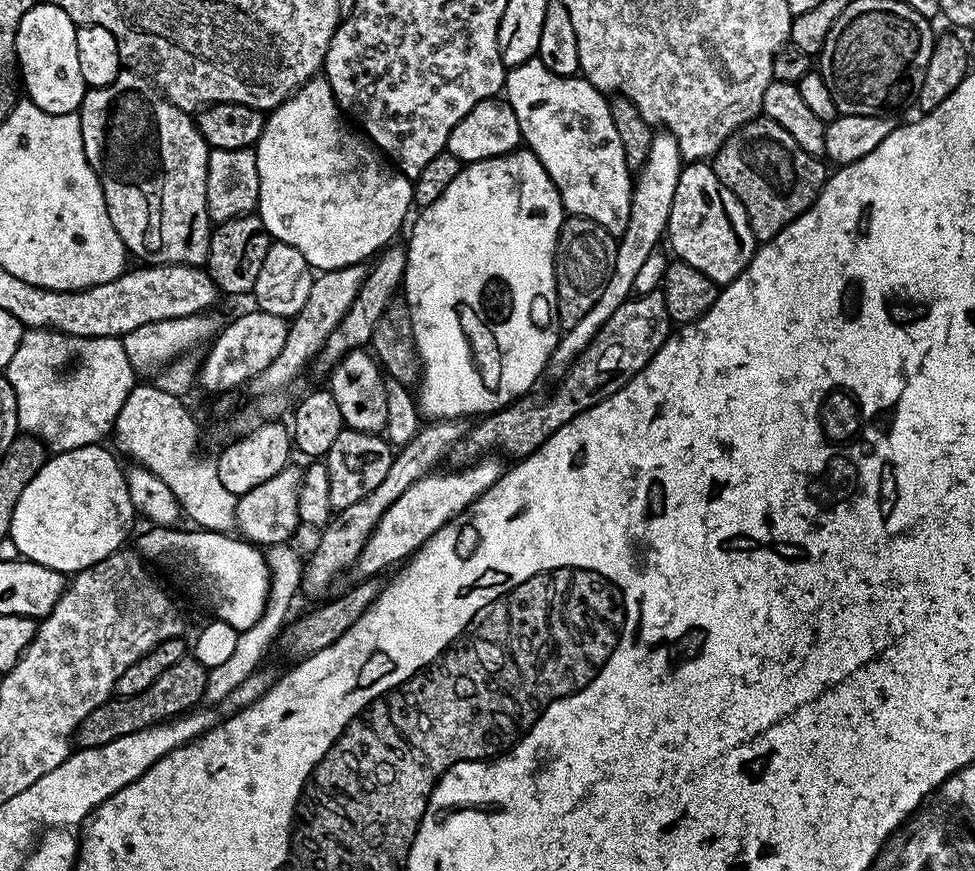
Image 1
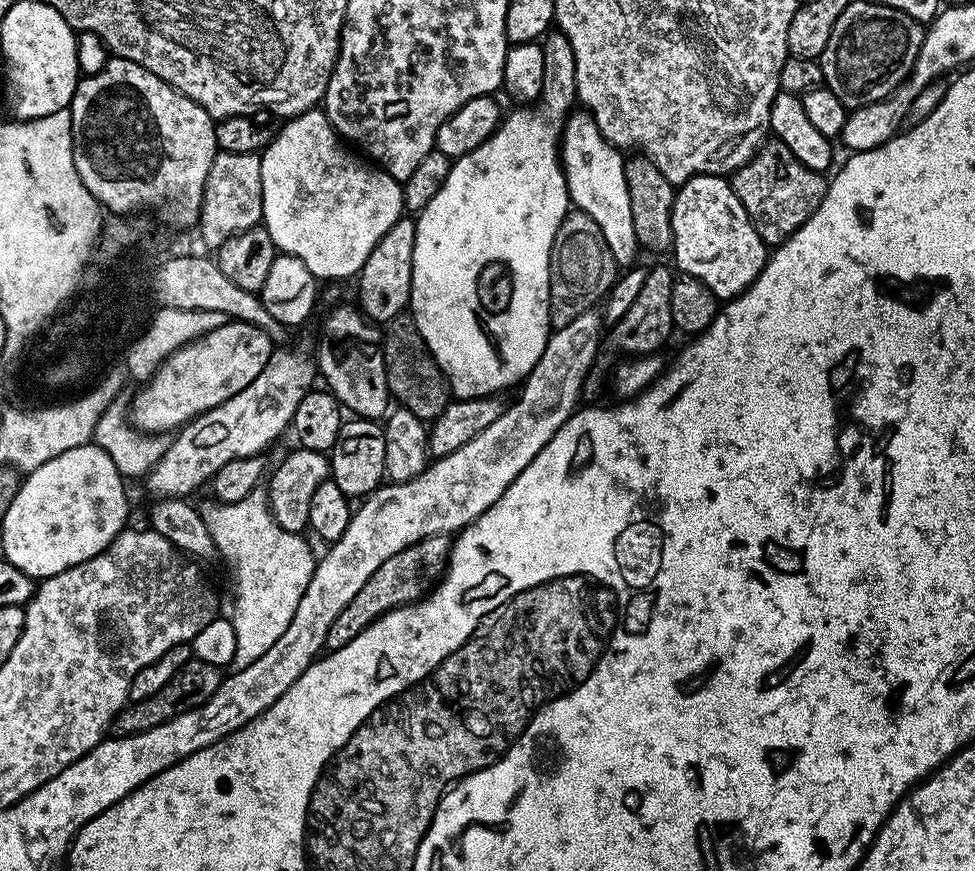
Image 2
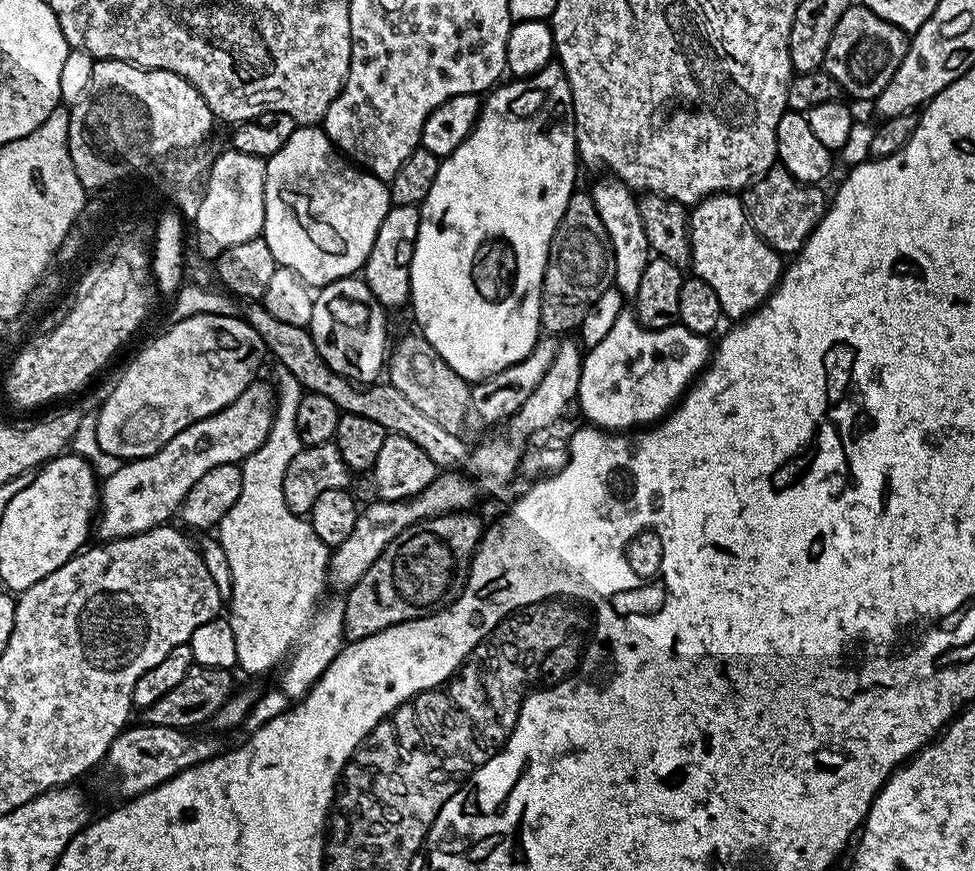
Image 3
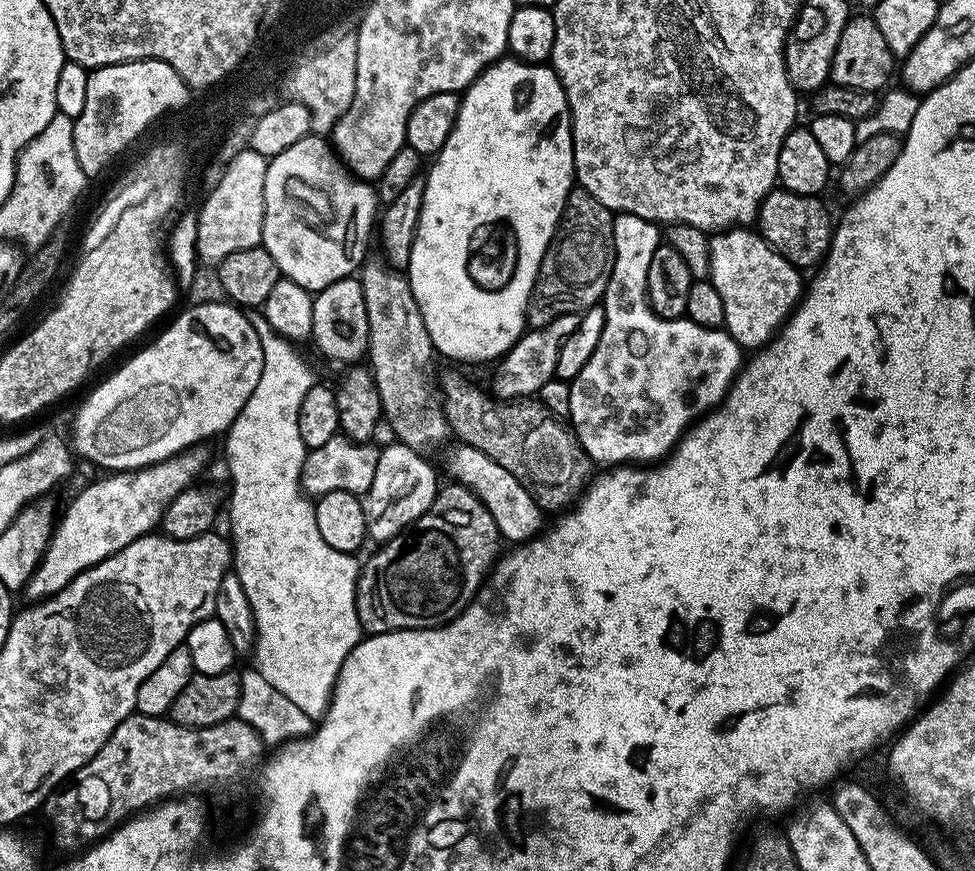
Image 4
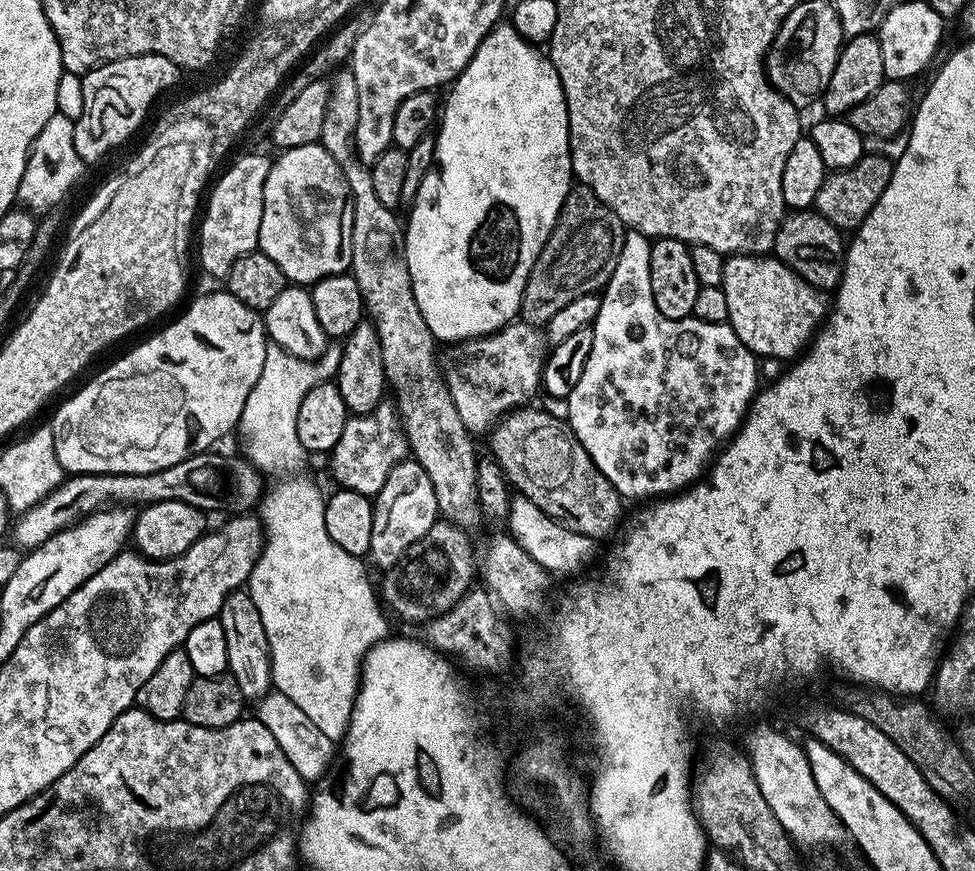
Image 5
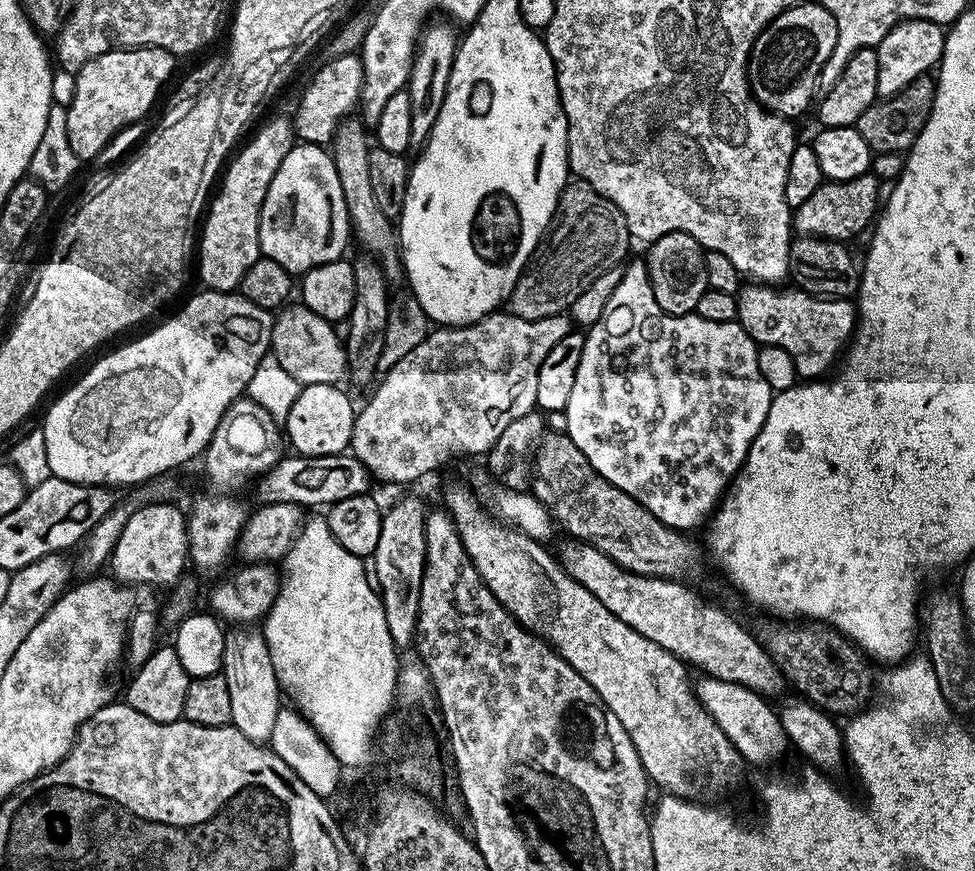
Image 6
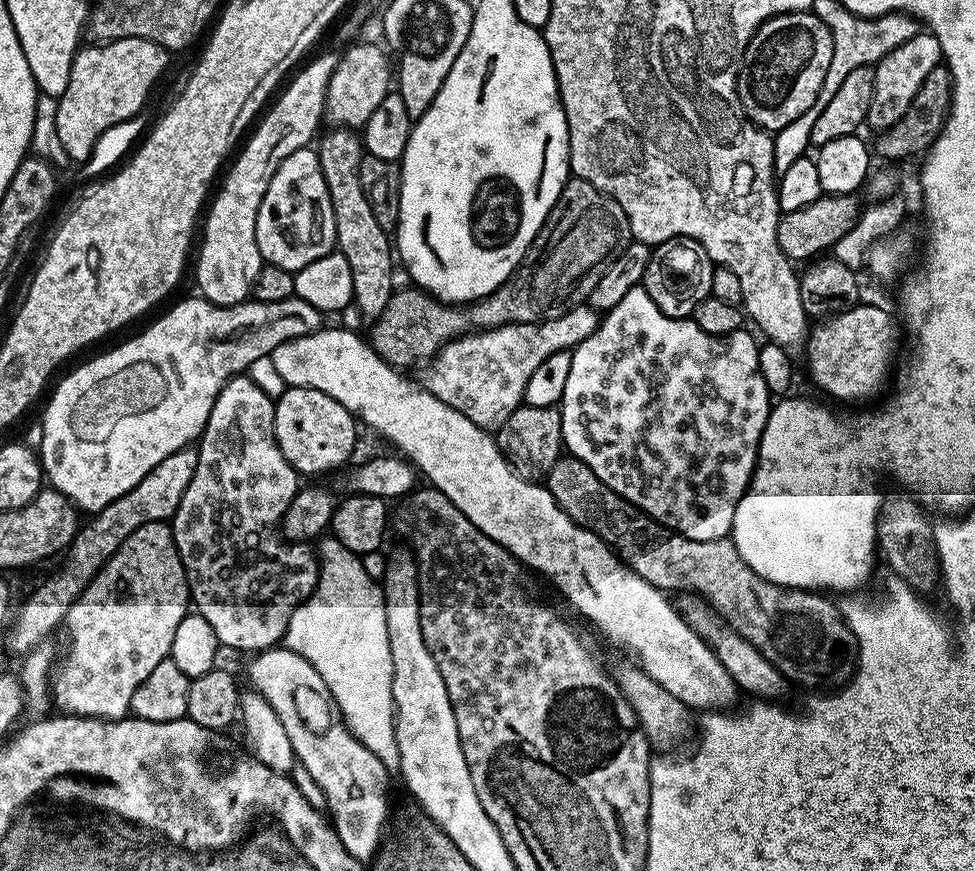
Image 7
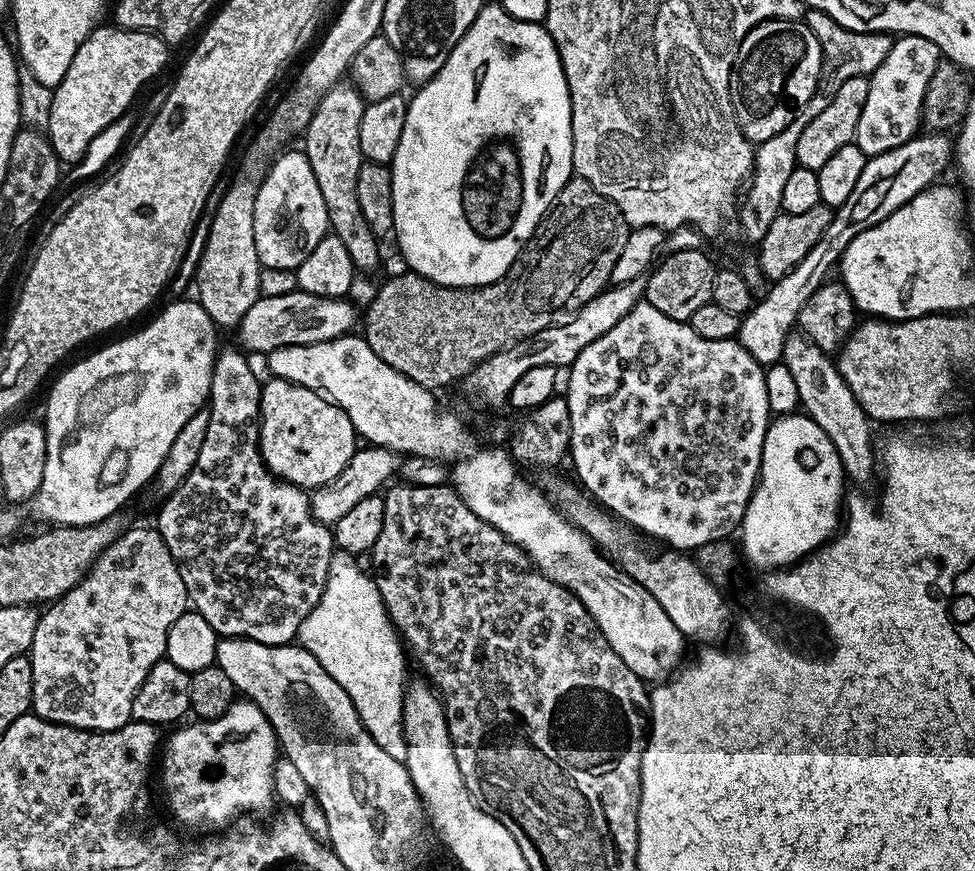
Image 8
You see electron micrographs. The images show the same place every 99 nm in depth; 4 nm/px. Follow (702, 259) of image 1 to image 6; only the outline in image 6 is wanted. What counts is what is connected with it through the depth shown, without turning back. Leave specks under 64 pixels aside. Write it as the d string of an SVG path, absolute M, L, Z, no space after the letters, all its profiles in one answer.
M755 282L741 287L736 302L738 322L757 345L782 346L794 358L794 370L801 381L827 377L856 331L857 305L848 298L813 296L799 287L788 287Z

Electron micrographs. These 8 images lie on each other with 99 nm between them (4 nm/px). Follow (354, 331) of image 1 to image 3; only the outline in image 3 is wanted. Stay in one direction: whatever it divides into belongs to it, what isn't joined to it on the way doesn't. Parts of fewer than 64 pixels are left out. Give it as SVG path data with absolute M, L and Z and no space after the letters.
M398 206L389 208L386 218L382 218L382 226L378 226L378 234L374 238L374 246L370 246L370 254L362 269L362 278L370 286L377 302L385 308L400 308L409 303L412 295L412 259L414 246L418 238L420 210L417 206Z

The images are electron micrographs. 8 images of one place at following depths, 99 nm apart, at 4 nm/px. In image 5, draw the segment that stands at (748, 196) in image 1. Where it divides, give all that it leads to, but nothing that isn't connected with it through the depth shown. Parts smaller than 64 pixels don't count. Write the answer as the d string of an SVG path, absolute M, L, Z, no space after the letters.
M792 210L780 221L780 229L772 247L776 259L790 270L794 270L806 282L821 290L835 290L844 272L844 253L846 240L841 229L835 228L830 221L822 218L815 210Z

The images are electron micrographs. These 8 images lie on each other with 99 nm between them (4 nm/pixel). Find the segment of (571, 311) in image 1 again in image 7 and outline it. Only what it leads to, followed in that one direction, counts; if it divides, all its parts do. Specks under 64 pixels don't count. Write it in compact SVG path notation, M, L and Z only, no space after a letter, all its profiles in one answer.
M570 178L564 183L562 194L556 200L556 205L550 210L546 222L540 227L540 232L534 242L526 250L522 262L515 272L506 278L492 293L484 296L468 306L457 306L436 299L423 288L411 286L400 291L393 291L390 302L386 302L386 310L378 319L371 321L372 337L370 343L373 350L389 364L400 370L408 370L411 364L427 362L440 351L440 347L449 344L457 336L463 336L475 325L477 329L497 328L503 324L539 324L542 320L557 320L571 308L587 301L588 295L598 286L598 278L606 274L606 270L626 250L633 239L630 222L618 206L613 196L599 192L590 182Z

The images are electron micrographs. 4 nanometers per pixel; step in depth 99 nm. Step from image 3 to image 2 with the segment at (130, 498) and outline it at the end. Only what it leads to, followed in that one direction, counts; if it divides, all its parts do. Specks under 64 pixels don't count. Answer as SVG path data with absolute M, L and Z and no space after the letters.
M280 346L273 351L273 354L270 359L266 362L266 366L262 366L262 374L258 374L258 378L254 378L254 382L250 382L250 386L246 386L242 390L238 390L238 394L234 394L227 400L226 402L222 402L218 406L214 406L208 412L201 412L199 416L196 417L195 420L183 425L171 437L170 443L168 445L167 450L163 452L160 456L160 460L152 465L152 471L148 473L146 477L146 483L148 483L148 488L153 492L153 497L156 498L188 498L191 497L191 492L195 490L195 488L205 487L206 482L211 481L212 475L218 470L222 470L222 466L226 466L226 462L234 462L234 458L246 458L247 456L258 456L261 455L265 450L264 447L267 444L272 444L276 439L279 438L283 432L287 433L289 431L292 419L294 418L294 410L298 410L298 402L302 402L302 398L304 395L310 391L313 391L314 384L312 384L312 379L317 379L318 376L318 368L314 363L313 357L311 355L308 356L303 352L300 348L284 348L288 346Z

